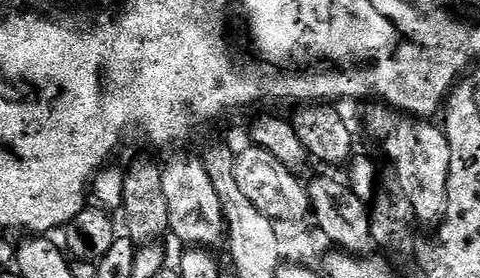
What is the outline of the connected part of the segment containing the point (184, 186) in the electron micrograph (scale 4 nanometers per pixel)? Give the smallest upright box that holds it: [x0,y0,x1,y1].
[162,157,224,248]

